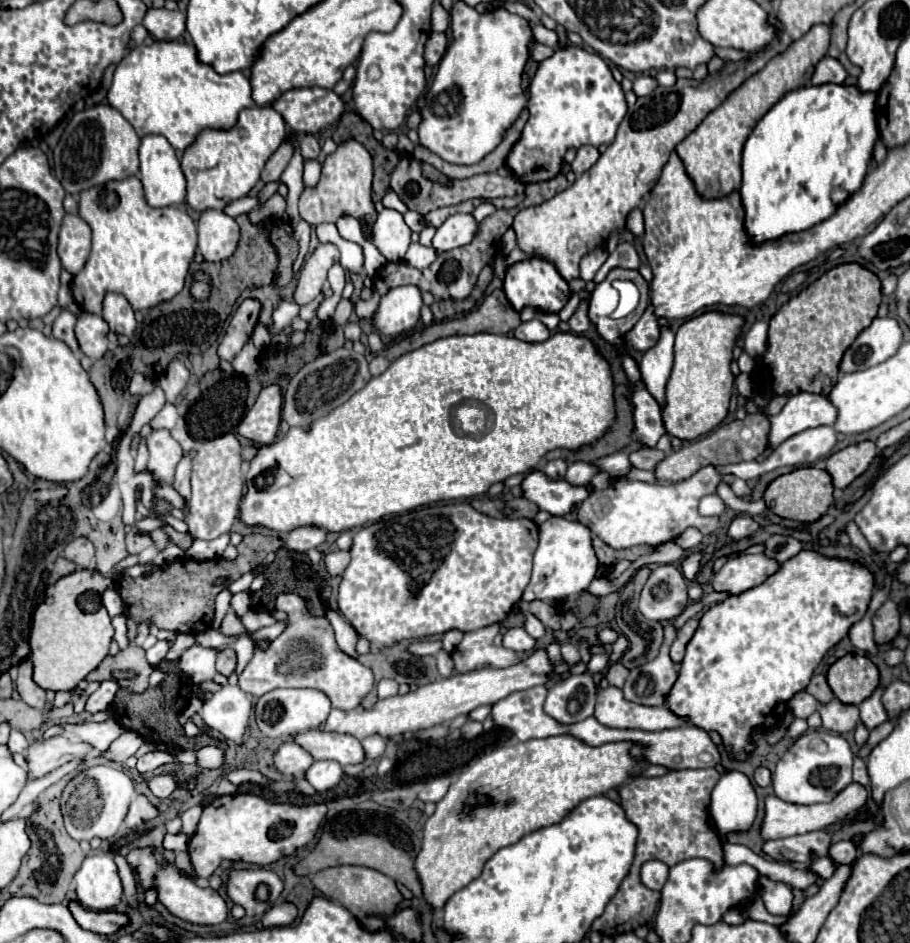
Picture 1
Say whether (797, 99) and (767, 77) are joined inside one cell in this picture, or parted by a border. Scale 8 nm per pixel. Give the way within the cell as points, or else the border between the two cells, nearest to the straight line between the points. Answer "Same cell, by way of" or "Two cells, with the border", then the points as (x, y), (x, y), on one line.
Two cells, with the border (742, 158), (745, 143), (753, 129), (757, 126), (757, 123), (761, 120), (761, 117), (785, 93), (812, 84)

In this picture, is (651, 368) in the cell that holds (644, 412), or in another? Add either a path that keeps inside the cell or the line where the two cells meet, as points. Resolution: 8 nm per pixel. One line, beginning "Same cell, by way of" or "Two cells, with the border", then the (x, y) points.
Two cells, with the border (638, 361), (639, 371), (642, 373), (642, 380), (646, 385), (647, 391), (649, 391), (649, 393), (657, 400), (657, 403), (662, 407)

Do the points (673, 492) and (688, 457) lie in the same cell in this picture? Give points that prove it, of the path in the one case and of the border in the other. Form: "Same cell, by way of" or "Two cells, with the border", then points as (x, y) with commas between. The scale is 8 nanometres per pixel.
Two cells, with the border (658, 482), (672, 483), (683, 481), (683, 479), (688, 479), (705, 465), (713, 464), (719, 467)

